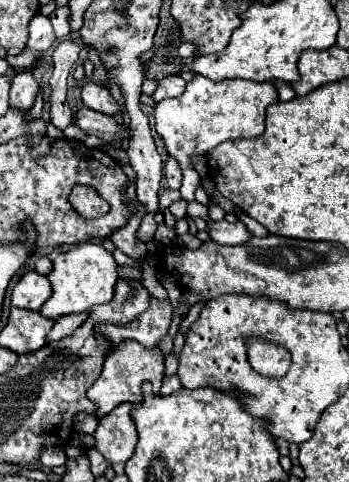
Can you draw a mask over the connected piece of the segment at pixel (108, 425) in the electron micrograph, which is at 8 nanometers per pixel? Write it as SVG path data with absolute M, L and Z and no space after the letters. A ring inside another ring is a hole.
M121 403L111 413L99 419L99 427L93 433L97 451L111 463L125 463L135 451L135 421L131 421L131 409L139 403Z

